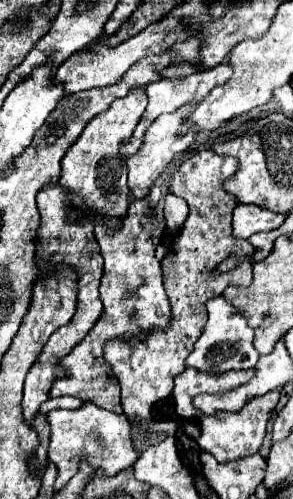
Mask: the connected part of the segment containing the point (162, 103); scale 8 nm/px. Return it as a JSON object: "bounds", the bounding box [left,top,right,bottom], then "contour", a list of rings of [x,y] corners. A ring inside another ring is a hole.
{"bounds":[120,63,232,157],"contour":[[[222,63],[222,65],[214,67],[214,69],[198,71],[198,73],[194,73],[194,75],[186,75],[186,77],[180,77],[180,79],[160,79],[160,81],[156,81],[156,83],[150,83],[150,85],[144,89],[144,91],[146,91],[146,97],[148,97],[146,111],[144,111],[140,123],[136,125],[136,129],[134,129],[134,133],[132,133],[132,139],[128,139],[128,143],[122,143],[122,145],[120,145],[120,153],[122,153],[124,157],[134,155],[134,153],[138,151],[140,143],[142,143],[142,137],[144,137],[146,129],[156,121],[158,115],[162,115],[162,113],[174,113],[174,111],[180,109],[182,105],[192,105],[192,107],[198,105],[214,87],[224,85],[230,75],[232,75],[232,67],[230,67],[228,63]]]}

